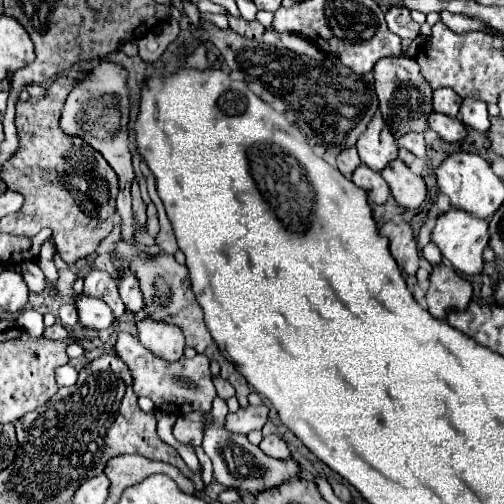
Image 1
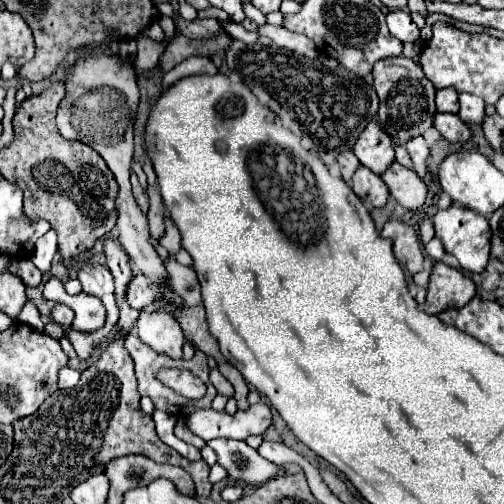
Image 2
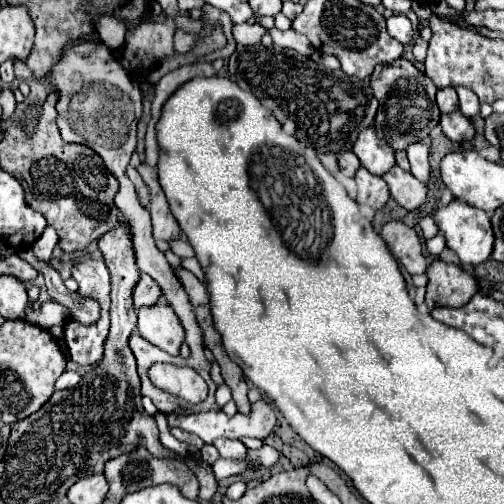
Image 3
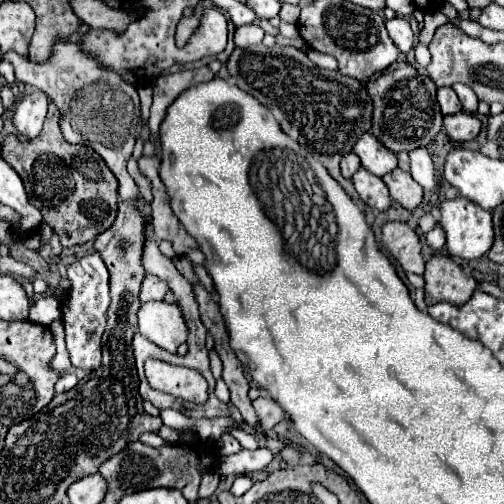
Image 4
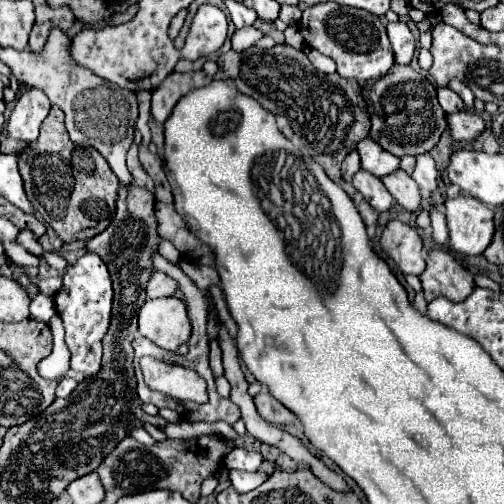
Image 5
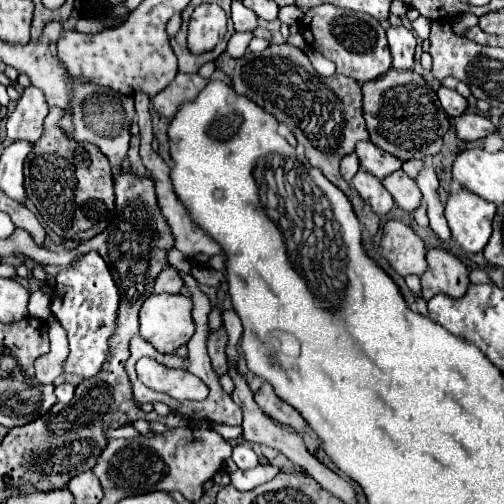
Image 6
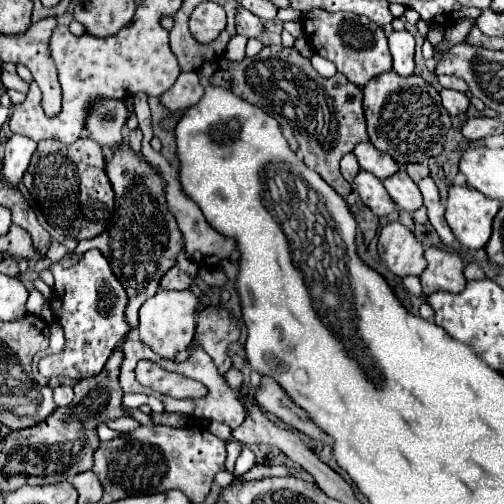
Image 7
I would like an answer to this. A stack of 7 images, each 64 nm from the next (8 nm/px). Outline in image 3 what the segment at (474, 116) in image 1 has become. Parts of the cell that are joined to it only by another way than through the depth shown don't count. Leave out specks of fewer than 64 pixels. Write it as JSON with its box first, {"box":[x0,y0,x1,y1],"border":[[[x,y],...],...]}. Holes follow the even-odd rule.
{"box":[456,86,480,118],"border":[[[456,86],[456,92],[458,92],[458,98],[460,98],[460,112],[464,116],[468,116],[468,118],[478,116],[480,114],[480,100],[478,100],[478,96],[472,90],[464,88],[464,86]]]}

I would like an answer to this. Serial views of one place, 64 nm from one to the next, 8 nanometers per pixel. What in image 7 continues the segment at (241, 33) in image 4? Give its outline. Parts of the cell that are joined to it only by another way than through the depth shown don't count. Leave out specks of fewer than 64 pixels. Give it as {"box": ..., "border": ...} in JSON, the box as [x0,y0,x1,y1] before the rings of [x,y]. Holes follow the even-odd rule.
{"box":[224,36,248,62],"border":[[[234,36],[234,38],[228,42],[224,56],[226,56],[230,62],[242,62],[242,60],[244,60],[246,42],[248,42],[248,38],[244,38],[244,36]]]}

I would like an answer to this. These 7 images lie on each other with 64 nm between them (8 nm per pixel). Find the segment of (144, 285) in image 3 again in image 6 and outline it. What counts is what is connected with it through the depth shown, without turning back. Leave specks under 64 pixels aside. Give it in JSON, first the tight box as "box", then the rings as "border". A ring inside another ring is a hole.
{"box":[154,268,184,294],"border":[[[164,268],[160,272],[160,276],[156,278],[156,284],[154,284],[154,292],[156,294],[176,294],[184,288],[184,280],[180,278],[180,274],[176,272],[176,268]]]}

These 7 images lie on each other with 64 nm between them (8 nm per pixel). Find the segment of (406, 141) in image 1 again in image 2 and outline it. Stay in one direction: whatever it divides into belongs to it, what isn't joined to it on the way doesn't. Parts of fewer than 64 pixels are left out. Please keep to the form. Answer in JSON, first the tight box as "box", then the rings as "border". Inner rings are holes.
{"box":[406,136,428,178],"border":[[[422,136],[418,138],[412,138],[408,144],[406,144],[406,150],[414,162],[414,170],[418,172],[420,178],[424,178],[426,174],[426,158],[428,158],[428,144]]]}

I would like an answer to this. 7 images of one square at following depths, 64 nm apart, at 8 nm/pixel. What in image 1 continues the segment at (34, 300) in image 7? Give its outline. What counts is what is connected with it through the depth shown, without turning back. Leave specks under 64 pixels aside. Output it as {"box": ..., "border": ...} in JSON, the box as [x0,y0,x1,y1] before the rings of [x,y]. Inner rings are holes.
{"box":[58,304,78,328],"border":[[[62,304],[62,306],[58,308],[58,320],[60,320],[60,324],[66,326],[66,328],[76,326],[76,322],[78,322],[78,312],[76,312],[76,308],[74,308],[72,304]]]}

